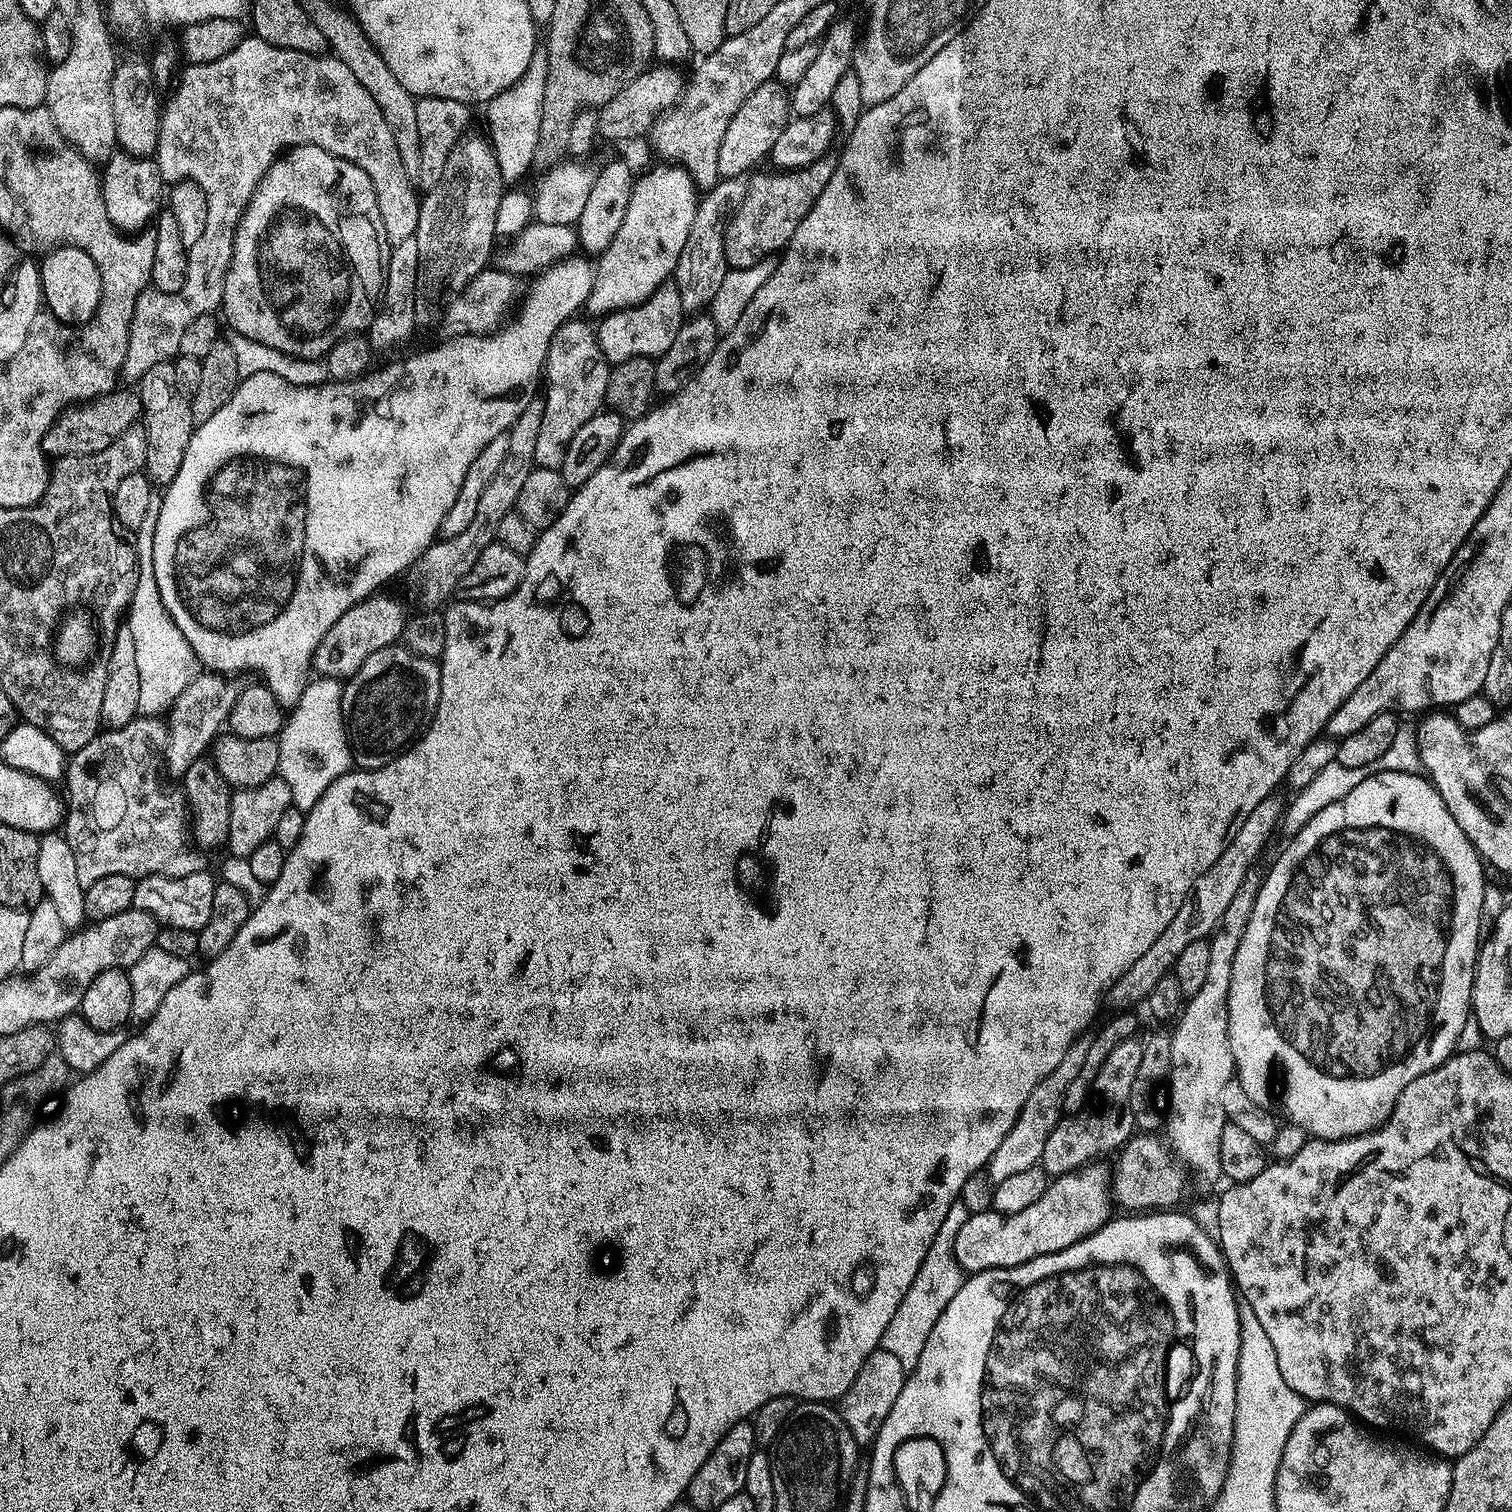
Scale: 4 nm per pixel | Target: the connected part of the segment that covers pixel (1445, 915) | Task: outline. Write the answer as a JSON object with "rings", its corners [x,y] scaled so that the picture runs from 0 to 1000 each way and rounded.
{"rings":[[[913,511],[905,513],[903,516],[898,517],[898,520],[896,520],[896,522],[893,522],[893,525],[890,525],[890,528],[888,528],[874,536],[872,536],[872,538],[869,538],[869,541],[866,541],[866,544],[864,544],[864,546],[861,546],[860,551],[854,554],[851,558],[852,559],[847,562],[847,567],[842,570],[841,575],[839,577],[839,580],[835,580],[833,582],[833,588],[831,592],[829,602],[827,604],[827,610],[824,612],[824,618],[821,619],[819,631],[816,634],[816,644],[813,649],[813,660],[812,661],[813,694],[817,703],[819,717],[820,714],[821,718],[823,719],[821,720],[822,724],[827,726],[831,724],[831,709],[839,709],[841,706],[845,706],[847,708],[847,713],[849,714],[849,735],[852,737],[850,739],[854,743],[863,746],[866,752],[872,754],[890,754],[892,751],[901,751],[903,749],[906,749],[908,746],[912,746],[922,734],[922,731],[925,729],[925,724],[927,724],[927,721],[930,721],[930,718],[933,718],[933,716],[935,716],[935,713],[940,713],[940,710],[948,708],[954,701],[957,701],[958,698],[964,695],[964,691],[963,690],[965,689],[966,685],[968,683],[968,679],[972,677],[974,650],[976,644],[976,633],[978,632],[980,626],[979,605],[980,604],[980,591],[983,584],[983,580],[981,580],[982,572],[980,571],[979,564],[970,554],[967,546],[964,546],[964,544],[962,544],[962,538],[959,538],[956,530],[954,530],[954,528],[951,525],[950,521],[947,519],[946,516],[939,512],[930,511]]]}

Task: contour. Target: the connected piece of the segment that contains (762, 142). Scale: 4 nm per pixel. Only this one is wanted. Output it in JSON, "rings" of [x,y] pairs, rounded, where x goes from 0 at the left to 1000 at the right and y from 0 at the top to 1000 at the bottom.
{"rings":[[[513,52],[507,53],[491,70],[488,70],[488,75],[483,78],[483,83],[480,83],[480,89],[478,91],[478,97],[475,97],[475,115],[477,118],[495,116],[497,110],[503,105],[510,101],[512,94],[515,94],[515,89],[522,79],[522,63],[519,56],[513,55]]]}

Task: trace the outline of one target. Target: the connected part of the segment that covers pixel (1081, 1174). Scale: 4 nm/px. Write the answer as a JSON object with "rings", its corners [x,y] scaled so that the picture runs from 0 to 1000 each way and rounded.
{"rings":[[[720,771],[707,778],[695,781],[685,795],[673,803],[664,805],[661,802],[644,801],[631,819],[632,838],[638,842],[652,841],[655,839],[672,839],[687,831],[697,829],[710,824],[722,815],[733,809],[733,784],[727,772]]]}

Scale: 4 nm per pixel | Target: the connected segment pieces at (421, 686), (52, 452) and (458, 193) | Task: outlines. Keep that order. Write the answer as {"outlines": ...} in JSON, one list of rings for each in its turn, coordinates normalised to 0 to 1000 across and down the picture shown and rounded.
{"outlines":[[[[260,427],[245,433],[233,447],[230,448],[226,459],[228,482],[230,484],[230,494],[233,495],[235,507],[238,509],[252,508],[263,501],[282,484],[286,479],[291,464],[291,440],[267,427]]],[[[77,256],[77,259],[71,259],[64,265],[41,272],[28,291],[28,298],[30,301],[33,303],[39,303],[65,300],[65,298],[70,298],[73,292],[81,290],[83,284],[91,282],[94,275],[93,260],[88,257],[87,259],[86,257],[82,256]]],[[[306,92],[295,104],[295,110],[290,119],[282,125],[278,134],[276,152],[274,157],[276,160],[276,190],[274,194],[275,214],[278,218],[286,217],[292,214],[295,202],[300,200],[311,186],[323,177],[325,169],[325,159],[329,158],[328,145],[329,136],[335,126],[335,121],[330,115],[329,107],[325,95],[322,93]]]]}

